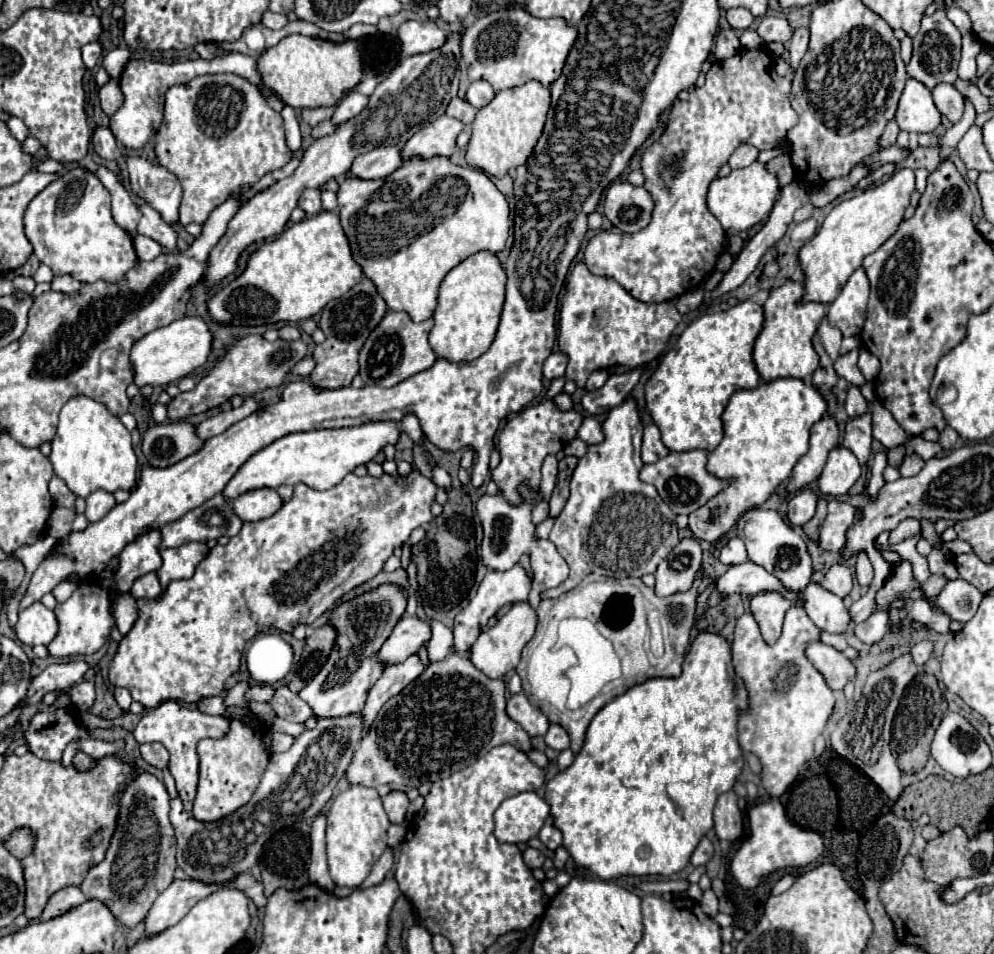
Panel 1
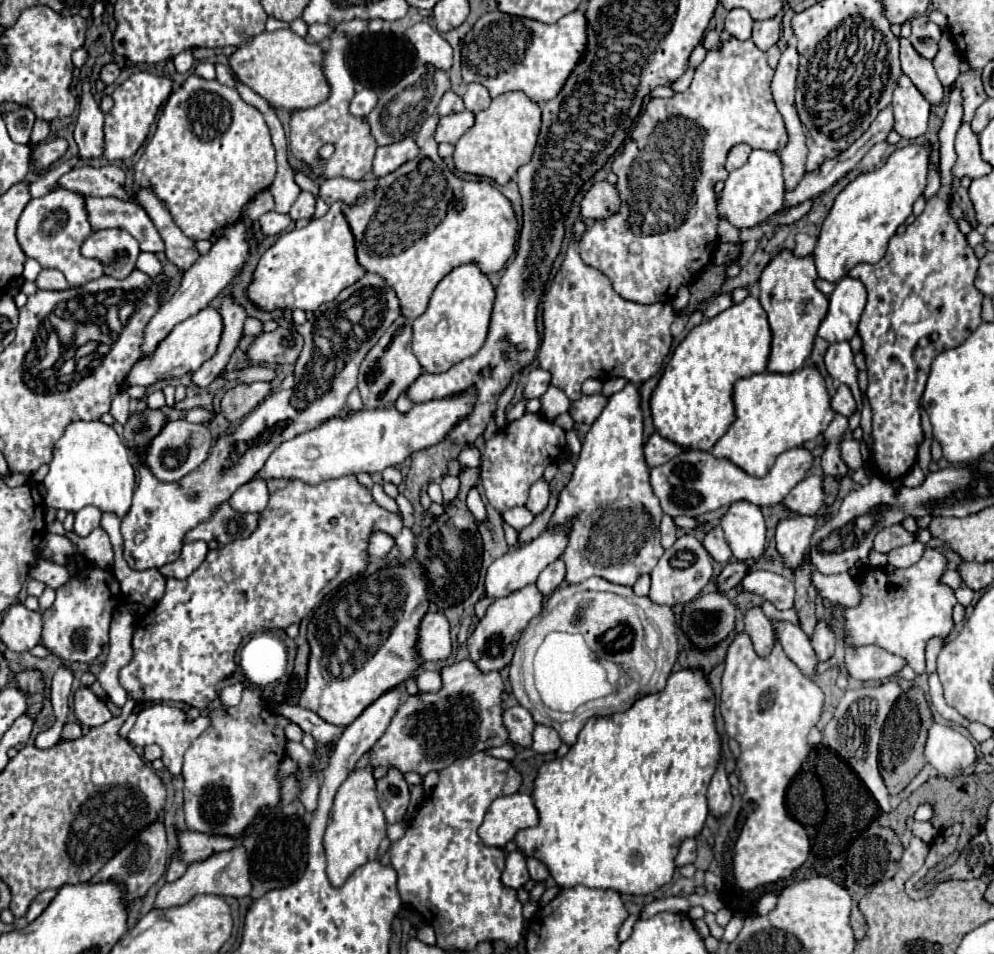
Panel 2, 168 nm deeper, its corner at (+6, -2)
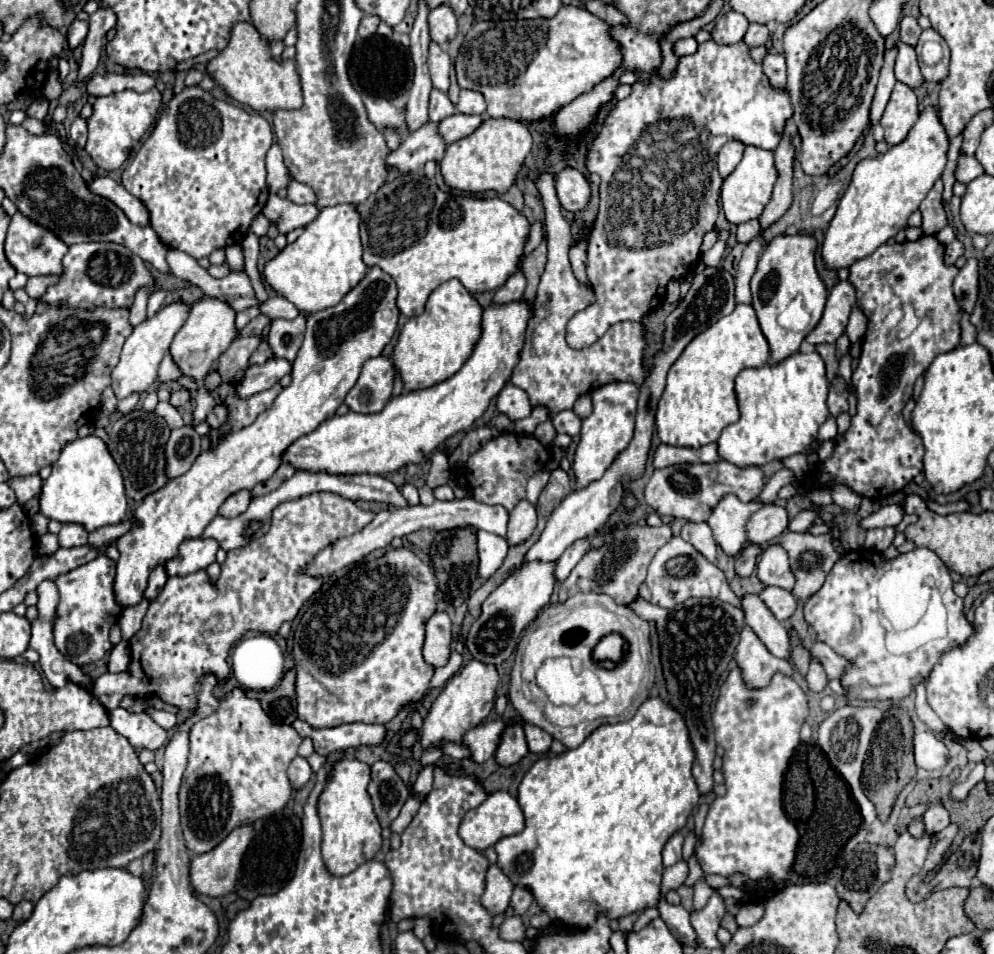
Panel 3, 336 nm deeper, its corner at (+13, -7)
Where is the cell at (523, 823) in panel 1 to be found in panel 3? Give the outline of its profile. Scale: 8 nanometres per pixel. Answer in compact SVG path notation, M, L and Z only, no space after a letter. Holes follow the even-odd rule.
M498 790L498 792L488 794L488 798L478 808L472 808L472 810L466 812L466 816L460 822L458 834L464 840L464 844L482 852L488 846L494 846L500 838L518 834L522 830L524 830L524 814L518 806L518 800L514 796L510 796L508 792L504 792L504 790Z

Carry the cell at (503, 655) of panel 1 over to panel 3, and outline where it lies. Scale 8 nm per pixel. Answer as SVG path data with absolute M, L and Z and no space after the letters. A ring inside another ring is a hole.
M532 560L518 570L514 570L482 604L480 618L472 624L466 646L470 654L486 664L502 664L516 648L518 638L522 630L538 616L538 612L550 604L550 596L556 586L556 560L554 562L542 562Z

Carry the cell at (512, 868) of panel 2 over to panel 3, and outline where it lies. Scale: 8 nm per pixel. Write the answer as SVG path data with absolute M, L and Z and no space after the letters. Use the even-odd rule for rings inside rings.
M492 864L486 872L486 888L480 902L492 916L504 914L510 904L512 890L514 890L514 884L500 872L496 864Z

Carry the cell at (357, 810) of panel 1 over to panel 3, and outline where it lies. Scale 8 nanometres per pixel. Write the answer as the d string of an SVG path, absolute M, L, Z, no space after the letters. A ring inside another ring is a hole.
M356 758L336 762L318 796L318 816L322 822L322 858L334 876L346 876L364 862L372 860L382 846L382 828L374 814L366 792L370 782L370 766Z

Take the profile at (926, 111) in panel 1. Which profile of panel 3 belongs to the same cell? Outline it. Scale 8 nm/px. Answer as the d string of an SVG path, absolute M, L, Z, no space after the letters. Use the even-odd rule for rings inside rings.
M898 82L892 90L892 96L886 104L886 110L882 114L880 126L884 128L884 140L888 146L900 144L904 136L908 136L912 124L916 122L916 116L920 114L918 110L918 98L912 92L910 86Z

